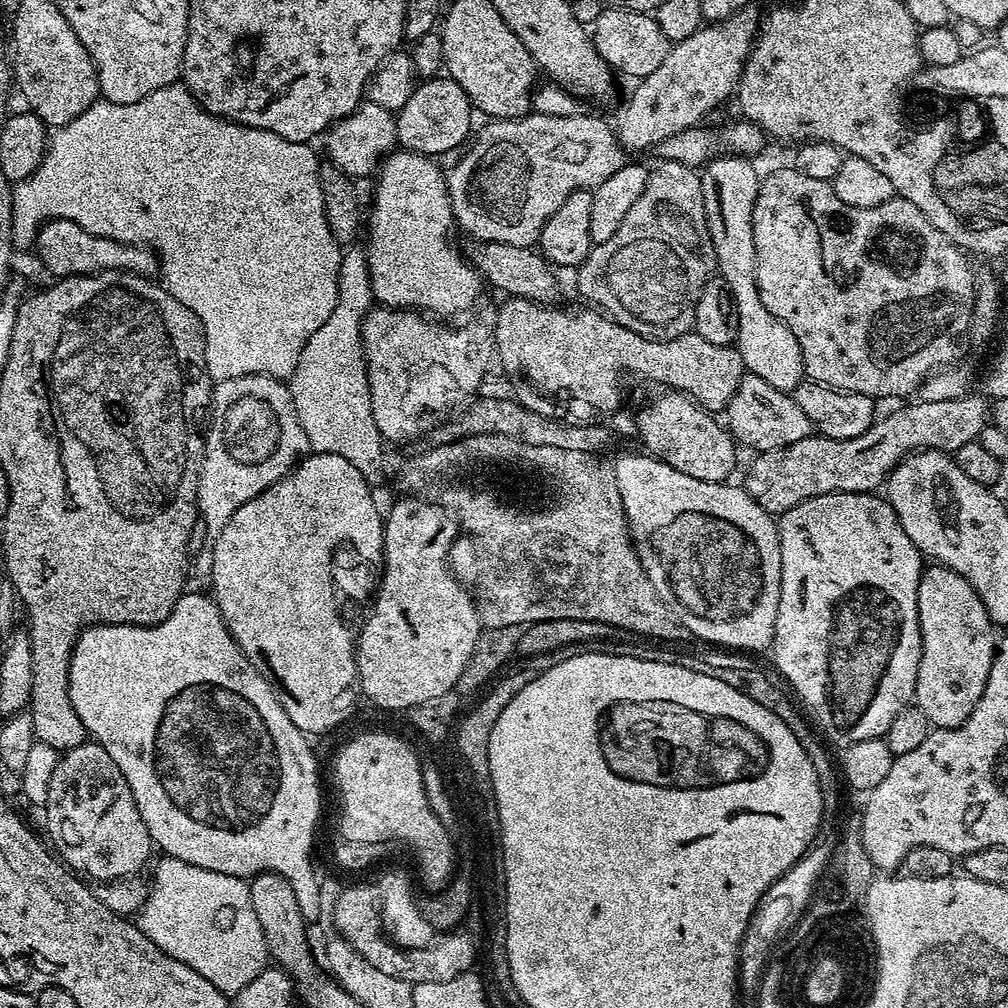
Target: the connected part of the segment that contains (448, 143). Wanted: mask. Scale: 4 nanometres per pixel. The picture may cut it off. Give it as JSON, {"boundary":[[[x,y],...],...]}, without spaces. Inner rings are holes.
{"boundary":[[[441,74],[417,83],[410,98],[406,98],[406,106],[395,113],[396,139],[401,149],[419,152],[421,156],[440,158],[443,152],[455,153],[469,139],[473,131],[472,116],[474,109],[468,101],[466,90],[462,90],[462,86],[458,86],[451,76]]]}

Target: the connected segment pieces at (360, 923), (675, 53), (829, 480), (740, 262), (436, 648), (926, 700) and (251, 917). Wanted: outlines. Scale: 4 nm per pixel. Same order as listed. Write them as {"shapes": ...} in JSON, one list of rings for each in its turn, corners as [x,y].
{"shapes":[[[[360,884],[357,888],[345,887],[334,909],[335,931],[344,936],[353,950],[377,970],[408,984],[422,982],[450,982],[450,978],[473,971],[476,960],[476,944],[464,933],[453,930],[441,935],[426,948],[402,948],[392,942],[381,924],[381,897],[375,887]]],[[[749,6],[738,10],[733,16],[725,20],[705,23],[690,38],[675,41],[669,47],[665,60],[660,63],[654,74],[646,74],[637,84],[628,100],[628,108],[624,108],[614,120],[614,131],[621,148],[625,153],[644,152],[655,149],[666,138],[670,138],[679,132],[685,132],[687,128],[695,128],[707,112],[712,112],[728,95],[735,93],[740,87],[740,75],[744,69],[744,63],[752,52],[752,46],[756,43],[757,35],[762,23],[761,13],[756,13],[755,7]]],[[[965,394],[946,402],[917,399],[915,403],[896,408],[889,416],[881,415],[858,438],[839,440],[813,434],[785,448],[753,455],[743,487],[758,506],[773,514],[782,514],[822,494],[875,493],[907,456],[925,450],[954,454],[966,442],[979,440],[980,431],[990,420],[989,401],[980,394]]],[[[719,156],[702,169],[704,205],[708,211],[708,229],[716,251],[719,279],[724,281],[738,310],[738,334],[734,347],[742,354],[745,369],[763,378],[774,390],[791,393],[805,379],[802,350],[798,338],[766,305],[756,285],[756,251],[754,250],[754,202],[758,198],[761,173],[756,173],[751,159],[743,156]]],[[[423,498],[397,499],[384,520],[384,554],[382,557],[382,573],[384,572],[384,577],[381,578],[380,584],[378,580],[378,587],[375,589],[370,611],[363,621],[356,642],[356,675],[359,684],[371,696],[376,697],[376,701],[379,704],[416,704],[416,700],[428,700],[428,696],[440,696],[440,692],[444,692],[444,688],[448,688],[448,684],[452,684],[452,680],[456,680],[456,672],[460,672],[461,668],[464,668],[464,664],[474,650],[475,644],[479,642],[482,625],[479,612],[476,609],[476,601],[472,592],[456,579],[456,576],[449,568],[448,553],[457,535],[458,525],[456,518],[440,508],[436,503]]],[[[936,562],[925,567],[918,592],[918,616],[920,633],[922,634],[922,658],[918,662],[918,682],[916,683],[915,707],[926,714],[932,728],[956,728],[978,706],[978,698],[982,698],[982,690],[986,690],[986,678],[990,678],[990,666],[996,656],[998,636],[994,631],[992,619],[986,614],[986,606],[982,606],[982,598],[962,578],[962,574],[954,574],[954,570],[945,568]]],[[[164,856],[161,861],[152,880],[150,876],[148,897],[138,913],[138,923],[140,929],[146,934],[146,938],[150,938],[150,942],[154,942],[154,946],[158,946],[158,950],[170,954],[170,958],[178,958],[178,962],[186,962],[186,966],[190,966],[190,970],[198,970],[198,974],[202,974],[202,978],[214,982],[214,986],[218,986],[220,992],[235,994],[238,990],[242,990],[242,986],[250,986],[250,982],[254,982],[254,978],[258,978],[258,974],[262,974],[262,970],[269,967],[270,957],[262,934],[262,926],[258,926],[258,914],[254,914],[254,906],[248,893],[248,884],[239,876],[218,874],[214,870],[202,870],[202,866],[190,866],[190,862],[182,862],[173,856]]]]}

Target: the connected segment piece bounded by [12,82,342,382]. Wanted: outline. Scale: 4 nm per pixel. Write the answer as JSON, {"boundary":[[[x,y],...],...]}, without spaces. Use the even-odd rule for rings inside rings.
{"boundary":[[[180,82],[162,86],[162,90],[154,90],[154,94],[146,94],[146,98],[138,98],[138,102],[129,104],[115,104],[101,98],[95,100],[82,114],[78,114],[74,122],[55,129],[51,133],[38,170],[25,180],[15,181],[12,190],[12,239],[17,249],[31,249],[38,230],[44,223],[48,220],[69,220],[78,222],[82,230],[98,238],[152,249],[158,257],[159,275],[164,275],[163,287],[200,319],[204,331],[204,357],[213,381],[265,374],[288,378],[296,369],[306,342],[310,342],[310,334],[314,334],[314,330],[318,330],[318,326],[322,326],[322,322],[330,318],[334,302],[338,302],[338,270],[342,245],[334,238],[334,234],[330,234],[330,226],[326,222],[322,186],[318,178],[322,160],[318,152],[316,157],[312,147],[311,143],[290,142],[265,128],[251,128],[245,124],[237,128],[231,120],[223,120],[206,111],[193,98],[191,90]]]}

